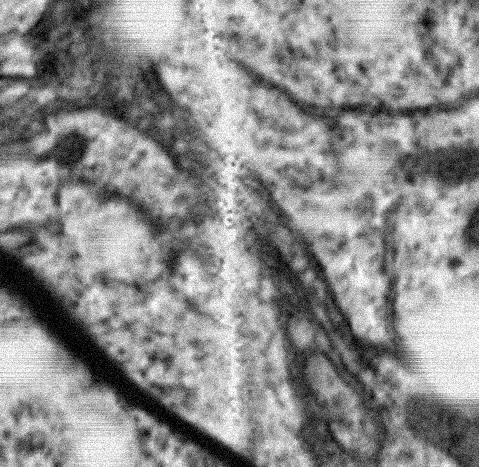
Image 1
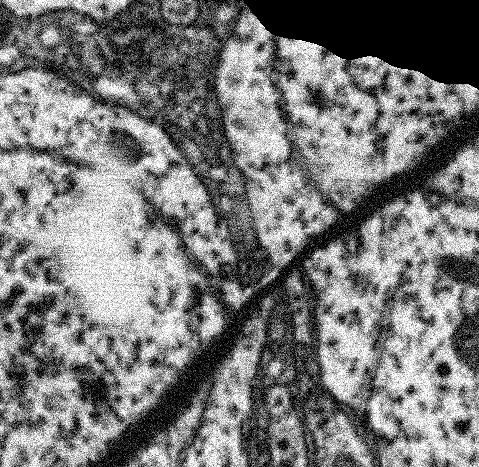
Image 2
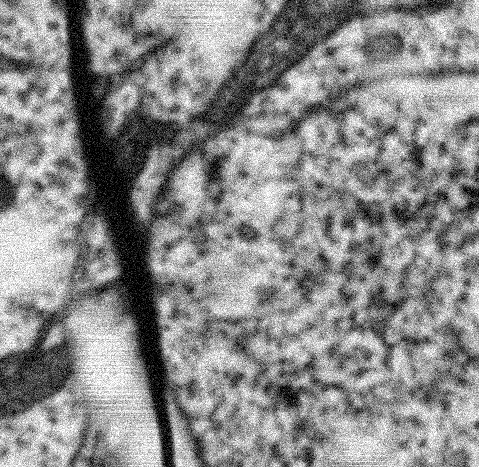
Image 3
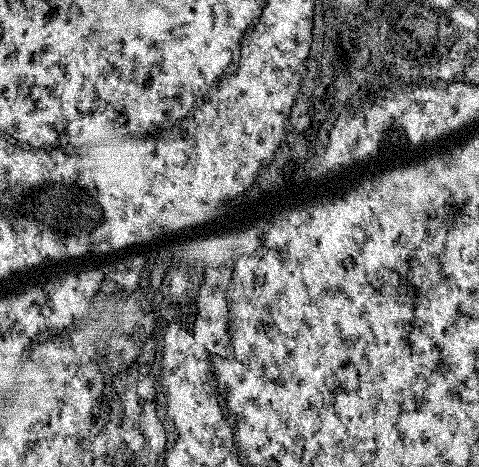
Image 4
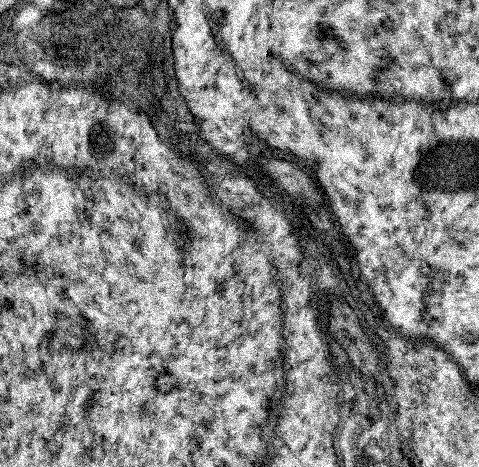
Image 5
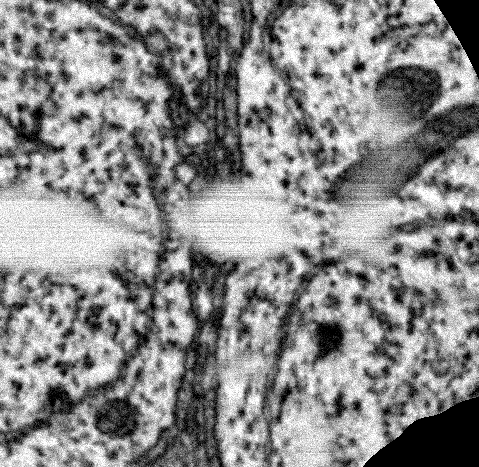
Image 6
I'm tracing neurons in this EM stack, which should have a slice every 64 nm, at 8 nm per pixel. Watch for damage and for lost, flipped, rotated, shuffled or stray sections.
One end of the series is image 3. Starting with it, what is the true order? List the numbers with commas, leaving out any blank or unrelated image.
3, 2, 1, 6, 5, 4

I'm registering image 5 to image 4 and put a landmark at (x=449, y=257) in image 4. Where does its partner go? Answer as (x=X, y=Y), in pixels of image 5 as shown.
(x=45, y=312)

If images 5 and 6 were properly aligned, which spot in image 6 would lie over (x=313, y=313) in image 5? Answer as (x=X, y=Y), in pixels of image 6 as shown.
(x=165, y=120)

